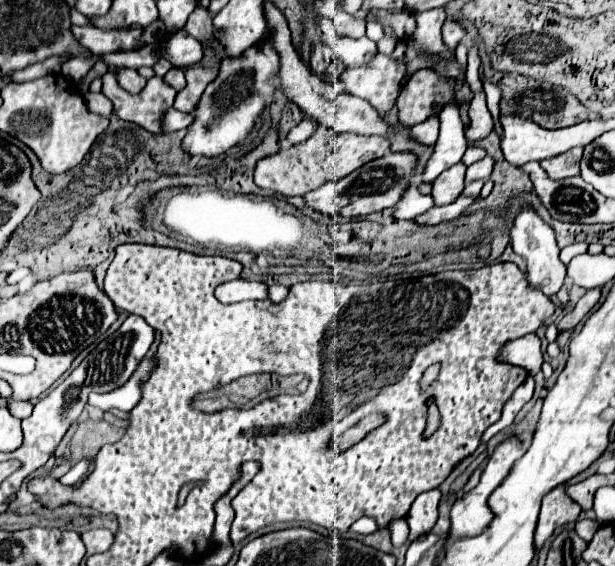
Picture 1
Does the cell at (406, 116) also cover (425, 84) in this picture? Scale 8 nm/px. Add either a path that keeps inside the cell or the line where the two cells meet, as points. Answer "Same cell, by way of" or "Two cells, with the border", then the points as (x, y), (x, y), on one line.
Same cell, by way of (406, 113)

